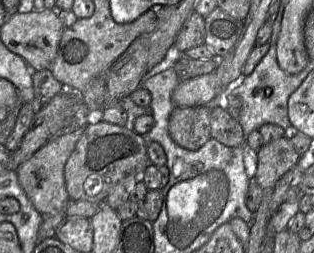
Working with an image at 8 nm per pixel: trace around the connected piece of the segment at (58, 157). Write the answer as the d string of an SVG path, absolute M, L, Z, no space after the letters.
M75 129L53 138L22 163L16 171L21 187L35 209L42 215L65 212L65 208L69 203L69 195L65 185L64 168L84 129Z

